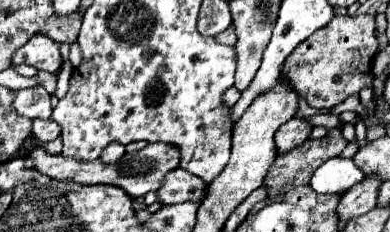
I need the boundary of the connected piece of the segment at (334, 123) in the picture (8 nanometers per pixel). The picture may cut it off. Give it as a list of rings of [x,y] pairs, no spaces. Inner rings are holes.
[[[324,113],[324,115],[312,115],[312,117],[306,117],[310,123],[314,125],[322,125],[326,129],[332,129],[332,127],[342,127],[338,115],[330,115],[330,113]]]

